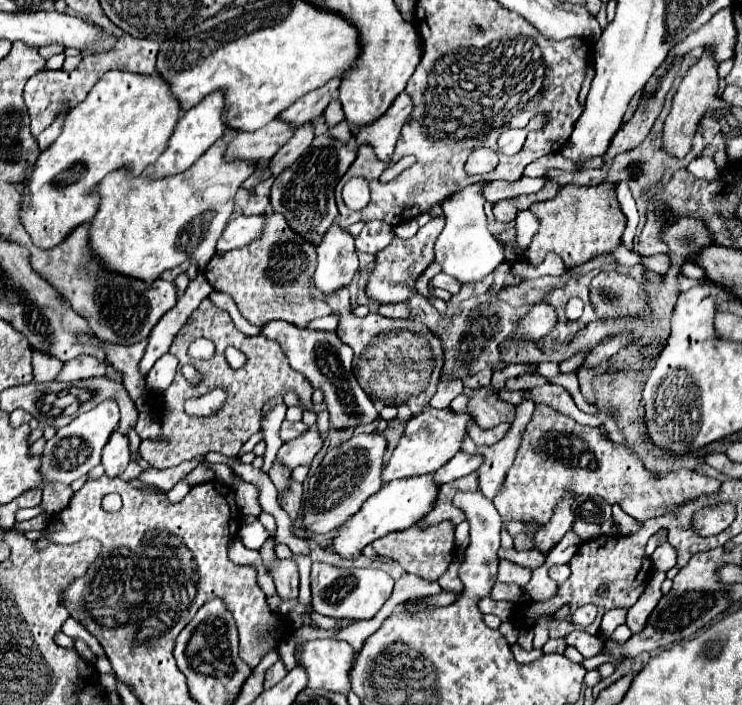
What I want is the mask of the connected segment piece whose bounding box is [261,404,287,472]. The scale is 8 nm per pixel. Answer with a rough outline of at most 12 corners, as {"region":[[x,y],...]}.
{"region":[[275,406],[262,425],[269,472],[283,441],[279,437],[287,406]]}

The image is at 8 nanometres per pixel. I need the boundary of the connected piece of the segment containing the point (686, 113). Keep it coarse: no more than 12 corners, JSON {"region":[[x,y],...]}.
{"region":[[704,54],[684,74],[664,122],[664,150],[688,154],[718,100],[718,62]]}

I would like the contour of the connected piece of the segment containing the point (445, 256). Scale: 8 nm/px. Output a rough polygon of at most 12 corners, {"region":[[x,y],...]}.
{"region":[[482,188],[442,202],[436,262],[462,284],[504,262]]}

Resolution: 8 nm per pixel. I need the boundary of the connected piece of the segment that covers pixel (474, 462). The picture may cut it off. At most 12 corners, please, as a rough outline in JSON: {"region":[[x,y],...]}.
{"region":[[458,452],[436,470],[436,486],[476,472],[482,456]]}

